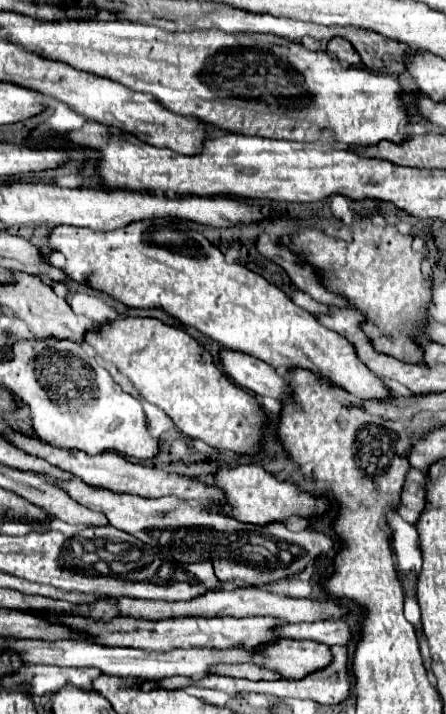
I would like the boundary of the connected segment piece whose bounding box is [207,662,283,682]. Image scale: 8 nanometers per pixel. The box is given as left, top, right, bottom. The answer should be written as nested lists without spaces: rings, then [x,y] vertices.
[[[243,662],[243,664],[215,664],[207,674],[223,674],[231,678],[247,678],[247,680],[281,680],[283,676],[277,670],[253,664],[253,662]]]

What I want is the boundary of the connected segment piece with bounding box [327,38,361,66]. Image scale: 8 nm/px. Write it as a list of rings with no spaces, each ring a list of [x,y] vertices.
[[[339,38],[329,40],[329,44],[327,44],[327,52],[333,54],[337,60],[347,62],[349,66],[357,66],[357,64],[361,62],[361,60],[359,60],[359,54],[351,48],[351,44],[347,44],[347,40],[339,40]]]

